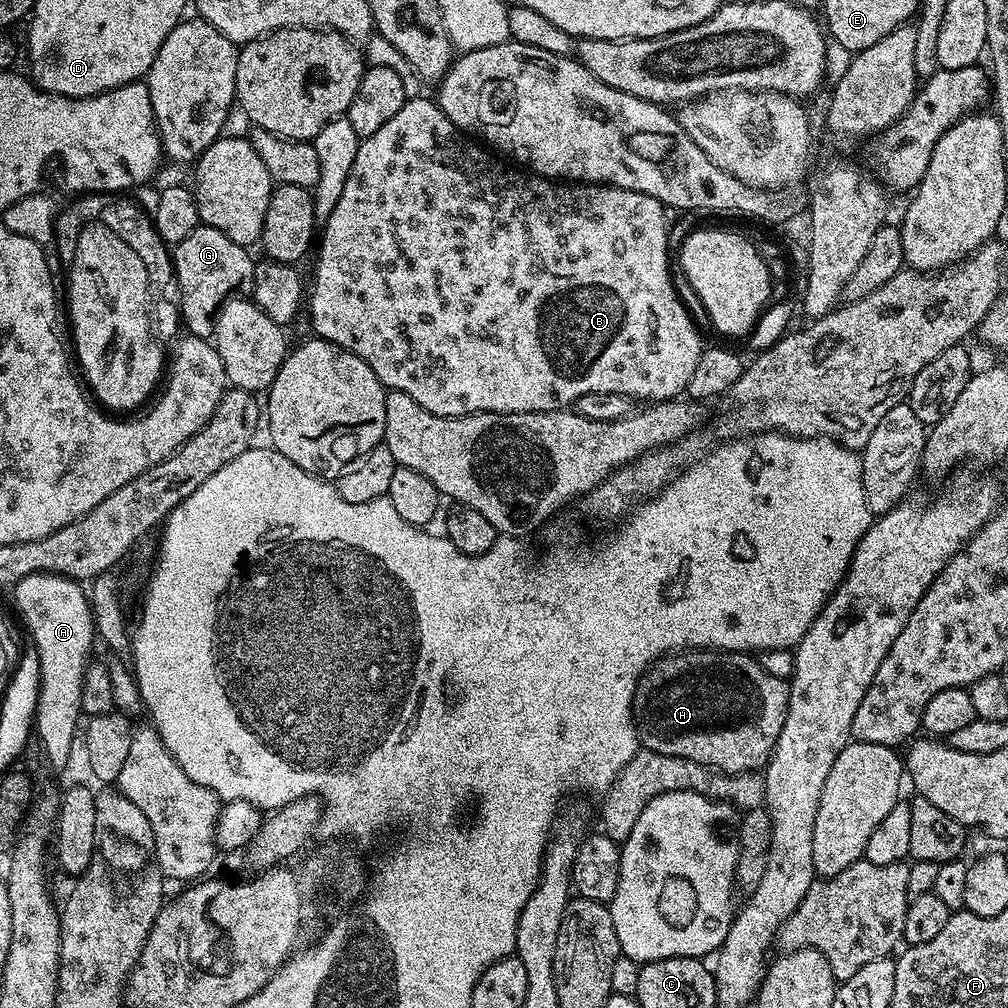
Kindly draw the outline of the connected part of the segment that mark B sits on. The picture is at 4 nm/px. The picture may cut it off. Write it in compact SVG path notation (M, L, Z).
M418 99L405 100L402 110L398 110L386 126L361 139L350 178L346 178L346 186L342 186L342 194L330 218L323 221L324 233L321 231L318 236L320 249L314 252L316 269L312 280L310 276L310 291L306 296L306 314L308 310L316 331L313 333L362 358L385 389L410 394L418 406L439 416L469 416L475 412L559 412L575 405L578 398L595 392L617 392L629 398L649 396L647 399L652 402L679 397L687 389L694 366L698 366L702 343L691 314L676 297L676 288L668 273L670 231L663 222L665 205L650 194L613 188L611 184L555 184L546 176L529 174L519 167L507 168L503 159L489 156L487 147L456 128L435 99Z

